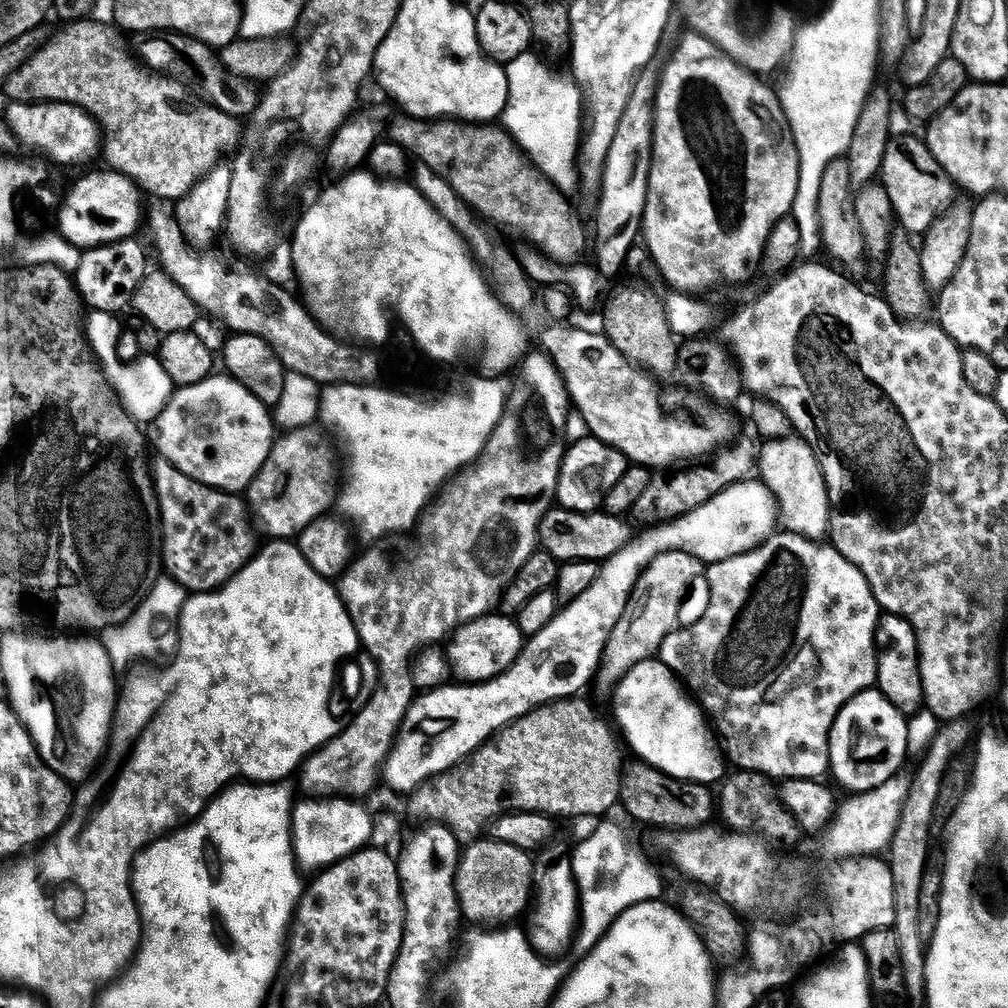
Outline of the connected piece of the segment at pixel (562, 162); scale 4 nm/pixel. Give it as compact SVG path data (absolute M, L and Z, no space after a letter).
M523 54L507 65L508 105L502 124L549 180L568 180L575 175L582 142L582 94L567 75L551 72L530 55Z

